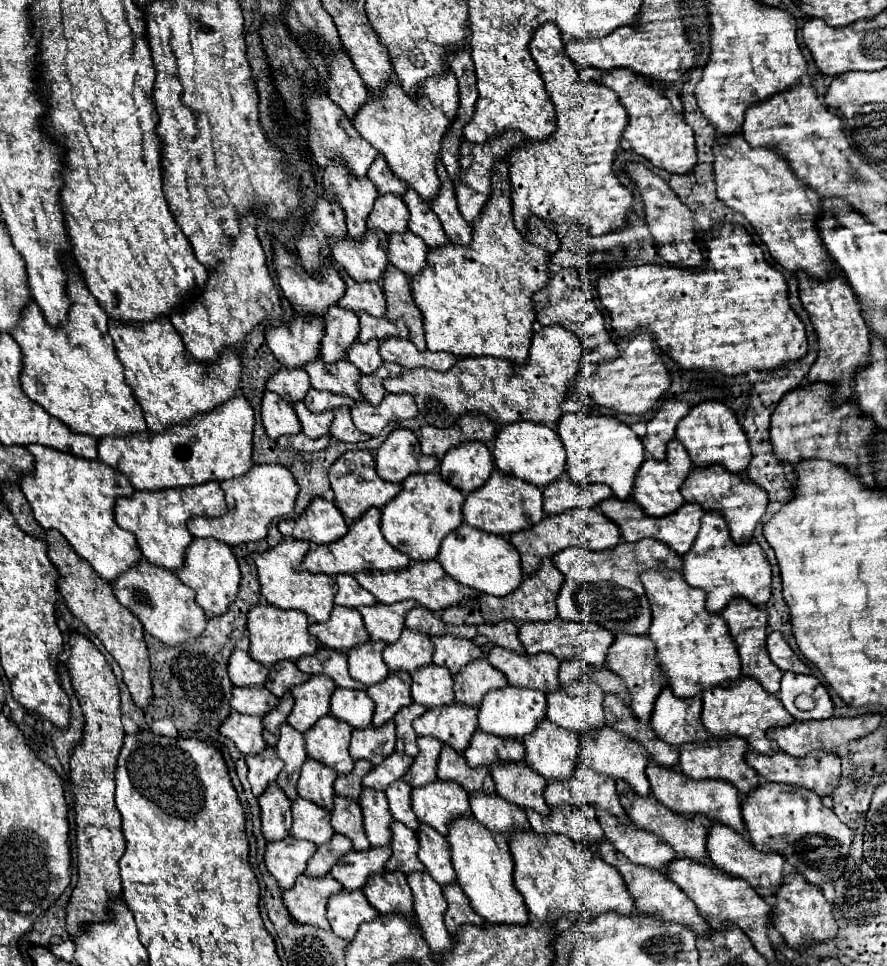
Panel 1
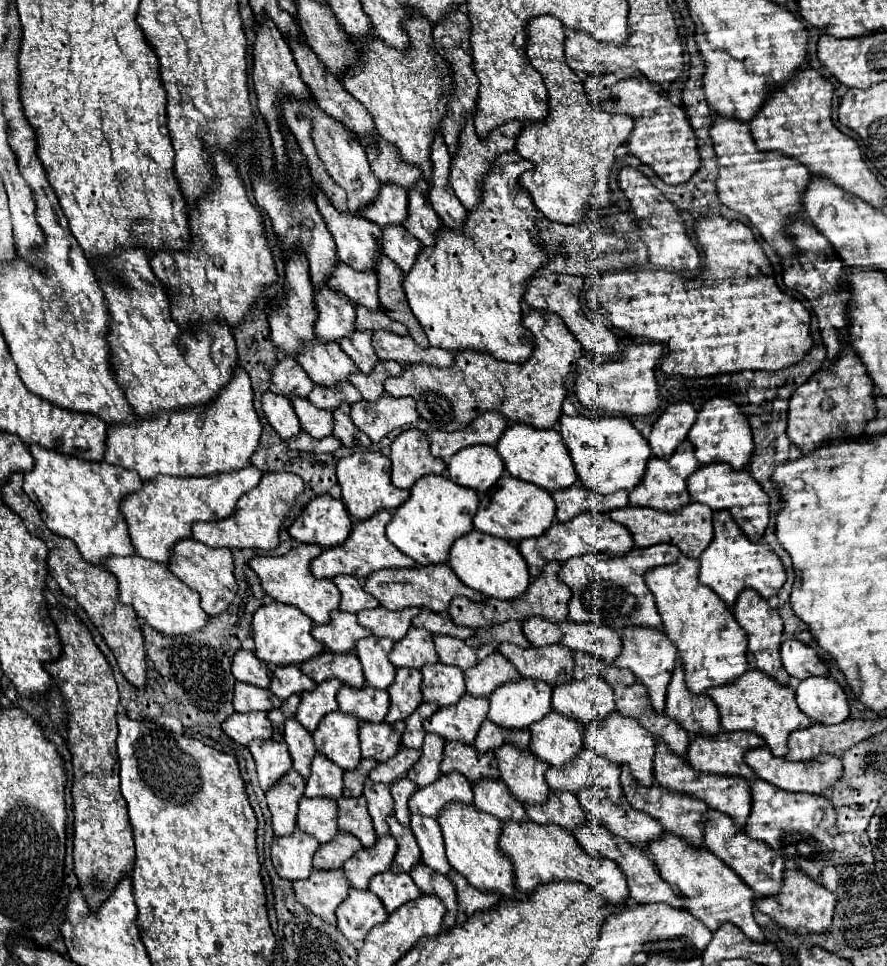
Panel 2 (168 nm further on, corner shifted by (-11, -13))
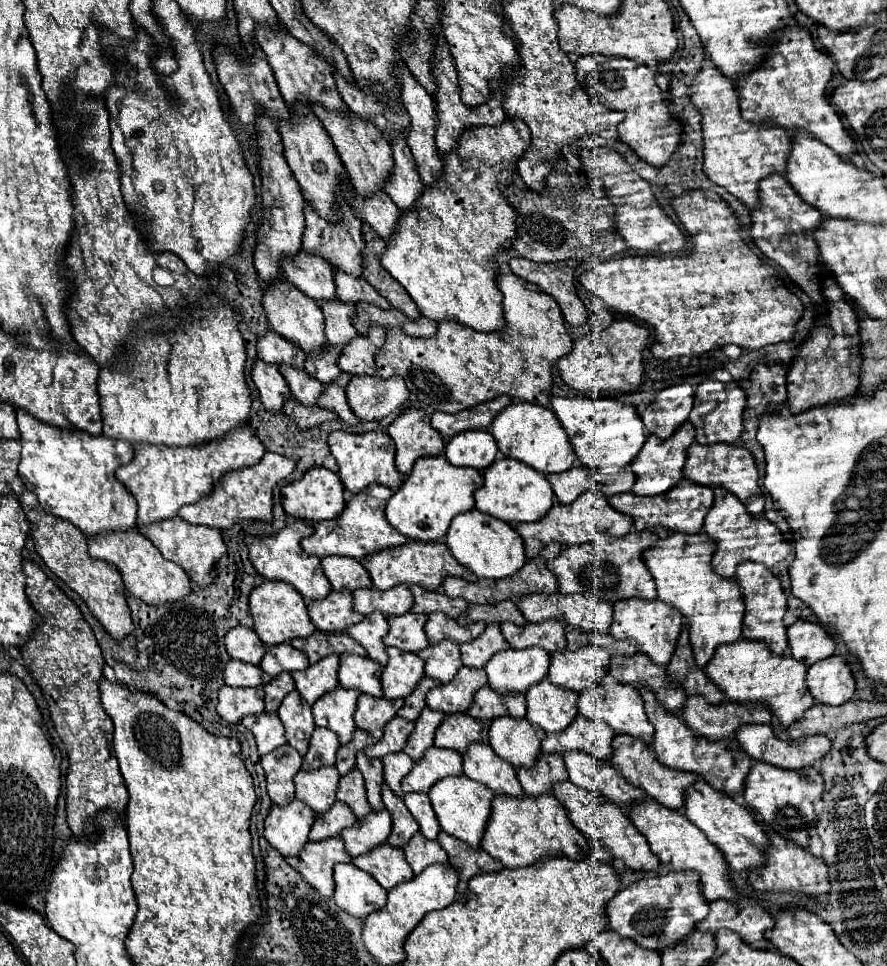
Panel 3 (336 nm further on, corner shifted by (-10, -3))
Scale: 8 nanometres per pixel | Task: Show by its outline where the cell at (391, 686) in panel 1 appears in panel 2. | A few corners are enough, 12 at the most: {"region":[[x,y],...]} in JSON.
{"region":[[397,669],[385,723],[405,721],[421,703],[421,671]]}

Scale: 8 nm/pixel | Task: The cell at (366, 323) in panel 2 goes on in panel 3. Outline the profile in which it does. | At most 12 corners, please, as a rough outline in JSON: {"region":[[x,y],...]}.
{"region":[[334,269],[340,301],[390,303],[364,277]]}

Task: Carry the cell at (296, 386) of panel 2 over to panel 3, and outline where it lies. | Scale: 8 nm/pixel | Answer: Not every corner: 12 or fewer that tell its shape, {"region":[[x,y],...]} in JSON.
{"region":[[272,329],[258,339],[258,357],[304,367],[304,351]]}

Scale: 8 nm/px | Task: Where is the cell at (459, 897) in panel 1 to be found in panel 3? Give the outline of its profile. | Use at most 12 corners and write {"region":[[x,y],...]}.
{"region":[[444,831],[438,843],[460,873],[458,895],[480,873],[500,871],[498,863],[482,849],[474,849]]}

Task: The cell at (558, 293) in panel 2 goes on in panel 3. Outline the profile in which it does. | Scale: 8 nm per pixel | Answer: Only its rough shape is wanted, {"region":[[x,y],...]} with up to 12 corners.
{"region":[[508,261],[512,273],[556,299],[570,325],[586,323],[574,289],[578,261]]}

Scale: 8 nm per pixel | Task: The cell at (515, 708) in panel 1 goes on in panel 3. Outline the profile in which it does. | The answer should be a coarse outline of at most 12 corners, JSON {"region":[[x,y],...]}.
{"region":[[540,647],[506,649],[484,665],[498,693],[526,693],[548,675]]}

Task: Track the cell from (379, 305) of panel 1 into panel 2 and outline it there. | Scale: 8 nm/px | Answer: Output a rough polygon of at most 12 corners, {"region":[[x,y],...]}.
{"region":[[349,265],[329,287],[353,305],[381,309],[375,273]]}

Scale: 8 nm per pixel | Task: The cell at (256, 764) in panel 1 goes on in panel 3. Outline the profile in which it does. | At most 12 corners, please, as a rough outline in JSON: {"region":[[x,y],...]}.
{"region":[[276,713],[246,715],[260,755],[286,743]]}

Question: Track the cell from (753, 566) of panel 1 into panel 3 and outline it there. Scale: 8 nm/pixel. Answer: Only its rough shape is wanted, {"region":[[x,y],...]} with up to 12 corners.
{"region":[[714,489],[704,531],[712,567],[732,577],[744,561],[780,563],[790,545],[764,515]]}

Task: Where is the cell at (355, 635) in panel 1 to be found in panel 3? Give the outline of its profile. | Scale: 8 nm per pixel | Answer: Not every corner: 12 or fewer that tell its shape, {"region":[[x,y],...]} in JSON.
{"region":[[332,591],[308,601],[318,631],[342,633],[364,619],[352,607],[352,591]]}

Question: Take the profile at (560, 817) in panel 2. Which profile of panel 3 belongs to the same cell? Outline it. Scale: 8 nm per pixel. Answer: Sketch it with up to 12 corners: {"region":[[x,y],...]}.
{"region":[[540,751],[538,761],[516,777],[526,795],[552,793],[568,781],[564,759]]}

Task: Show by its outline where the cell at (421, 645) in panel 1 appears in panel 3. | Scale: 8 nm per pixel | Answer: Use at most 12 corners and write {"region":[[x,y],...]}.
{"region":[[390,615],[384,645],[416,653],[428,645],[426,615]]}

